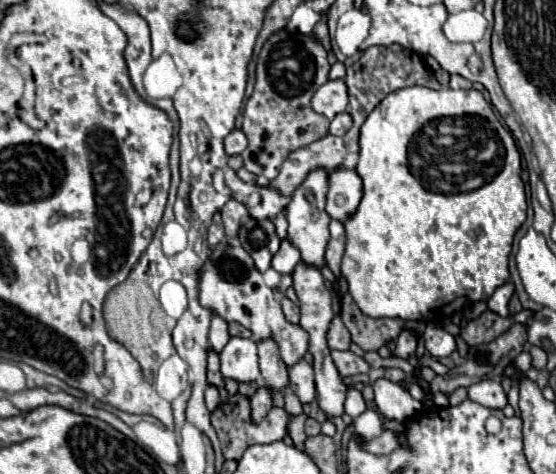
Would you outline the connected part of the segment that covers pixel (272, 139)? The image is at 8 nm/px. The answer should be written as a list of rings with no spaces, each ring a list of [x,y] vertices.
[[[283,28],[263,44],[255,74],[255,90],[243,108],[243,132],[249,144],[241,156],[249,172],[273,180],[285,154],[329,134],[329,120],[313,112],[309,102],[315,90],[329,80],[327,52],[313,34],[307,36]]]

